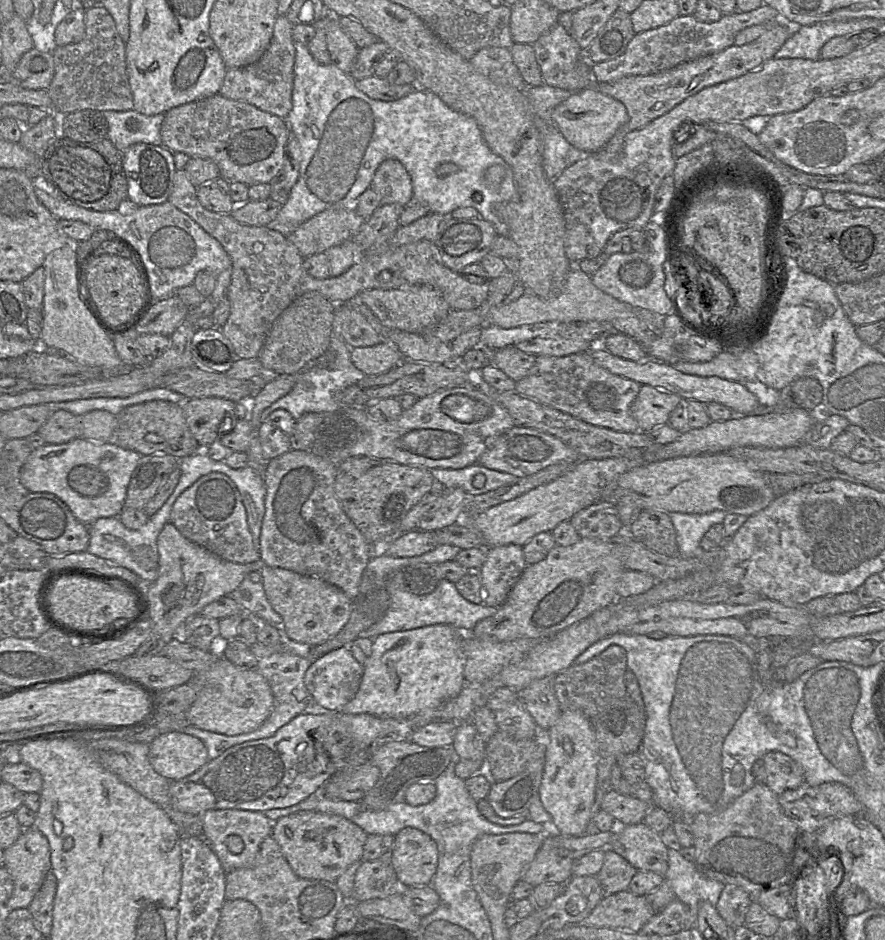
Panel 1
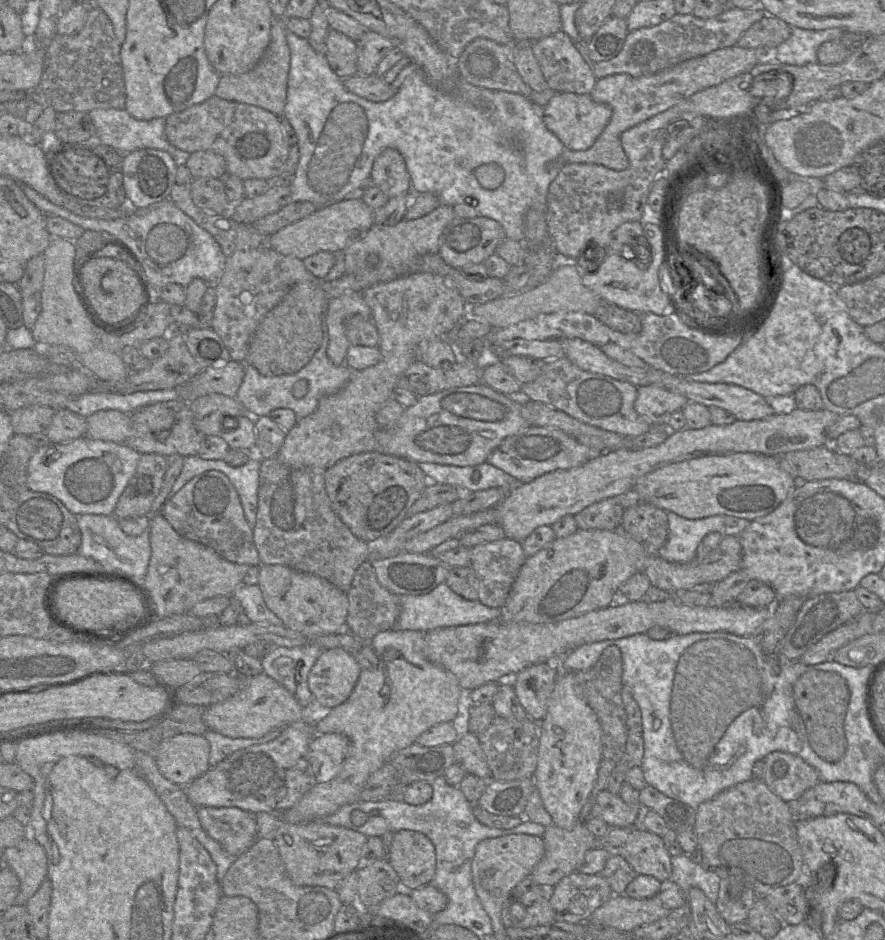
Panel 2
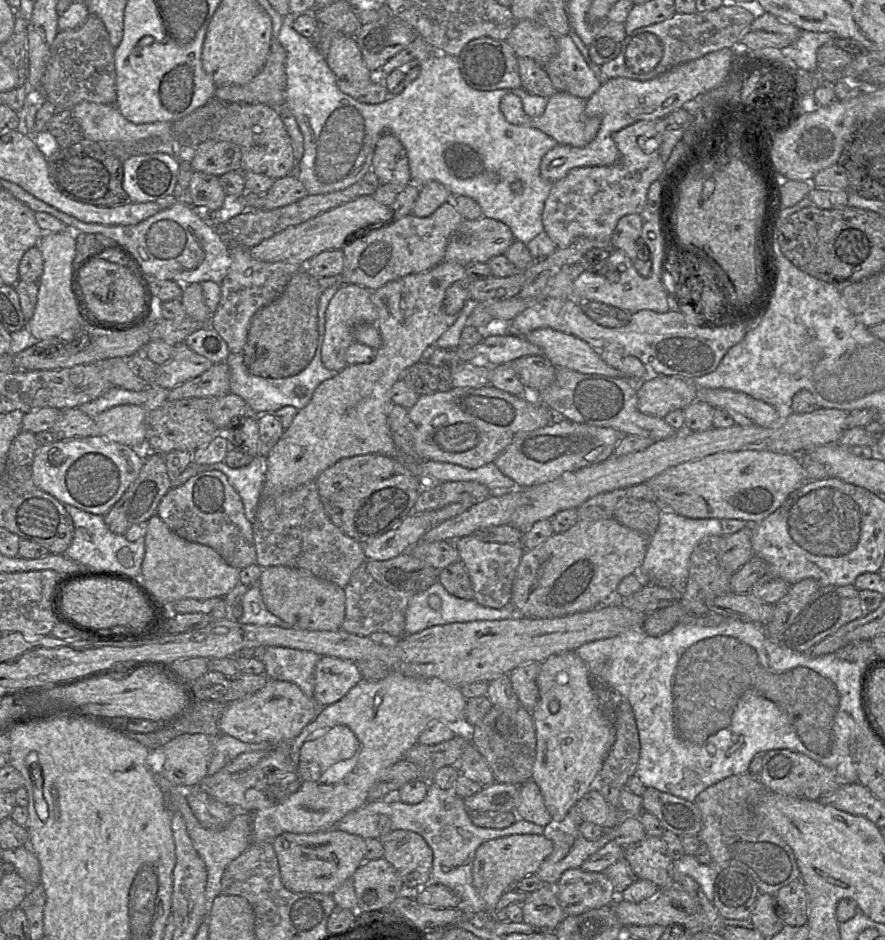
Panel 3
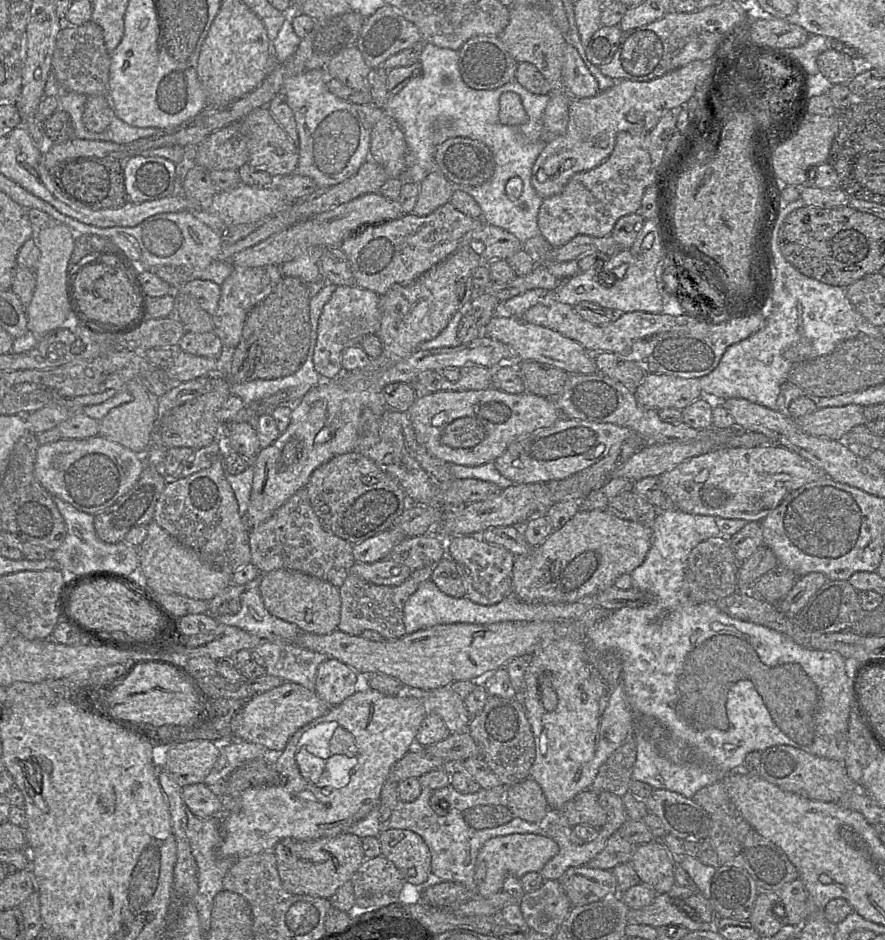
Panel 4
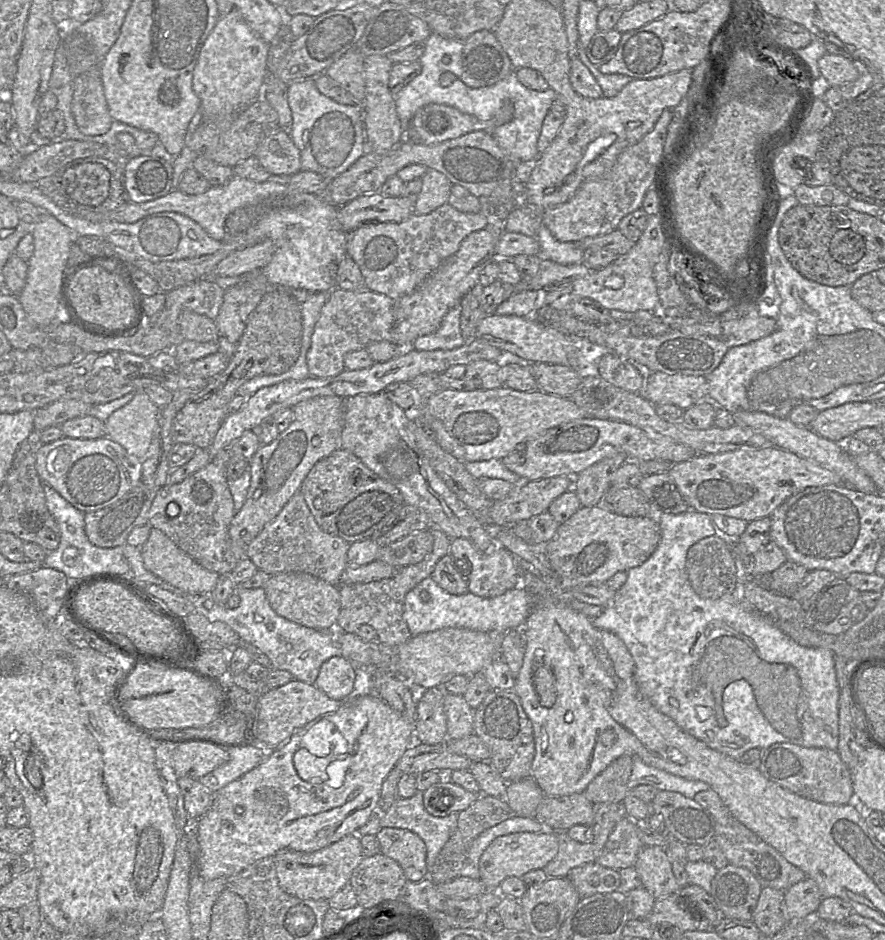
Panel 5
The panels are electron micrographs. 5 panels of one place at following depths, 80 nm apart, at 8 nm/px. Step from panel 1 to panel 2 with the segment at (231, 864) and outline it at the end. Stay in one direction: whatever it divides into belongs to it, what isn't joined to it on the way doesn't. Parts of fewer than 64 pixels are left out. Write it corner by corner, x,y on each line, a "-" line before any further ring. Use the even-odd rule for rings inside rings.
196,807
206,833
237,858
257,841
255,814
237,807

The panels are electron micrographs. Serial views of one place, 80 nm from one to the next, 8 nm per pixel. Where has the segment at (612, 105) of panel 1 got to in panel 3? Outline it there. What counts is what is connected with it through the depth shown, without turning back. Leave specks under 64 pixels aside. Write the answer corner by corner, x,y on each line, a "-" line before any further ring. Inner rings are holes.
555,91
547,100
545,111
538,118
532,118
531,126
554,138
558,144
583,147
597,135
601,121
585,113
586,100
566,92

